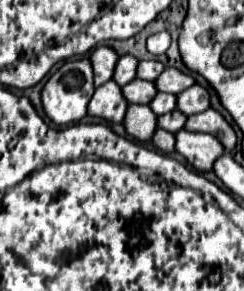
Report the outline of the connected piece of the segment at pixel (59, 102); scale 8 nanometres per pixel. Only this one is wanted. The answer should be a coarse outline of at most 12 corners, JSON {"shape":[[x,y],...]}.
{"shape":[[89,58],[67,60],[41,92],[45,114],[75,124],[95,92]]}

